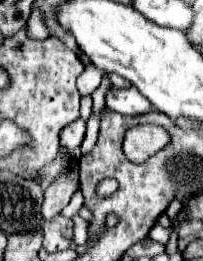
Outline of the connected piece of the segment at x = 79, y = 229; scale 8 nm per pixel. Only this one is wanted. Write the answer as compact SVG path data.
M74 216L74 244L84 244L88 240L88 220L82 216Z

